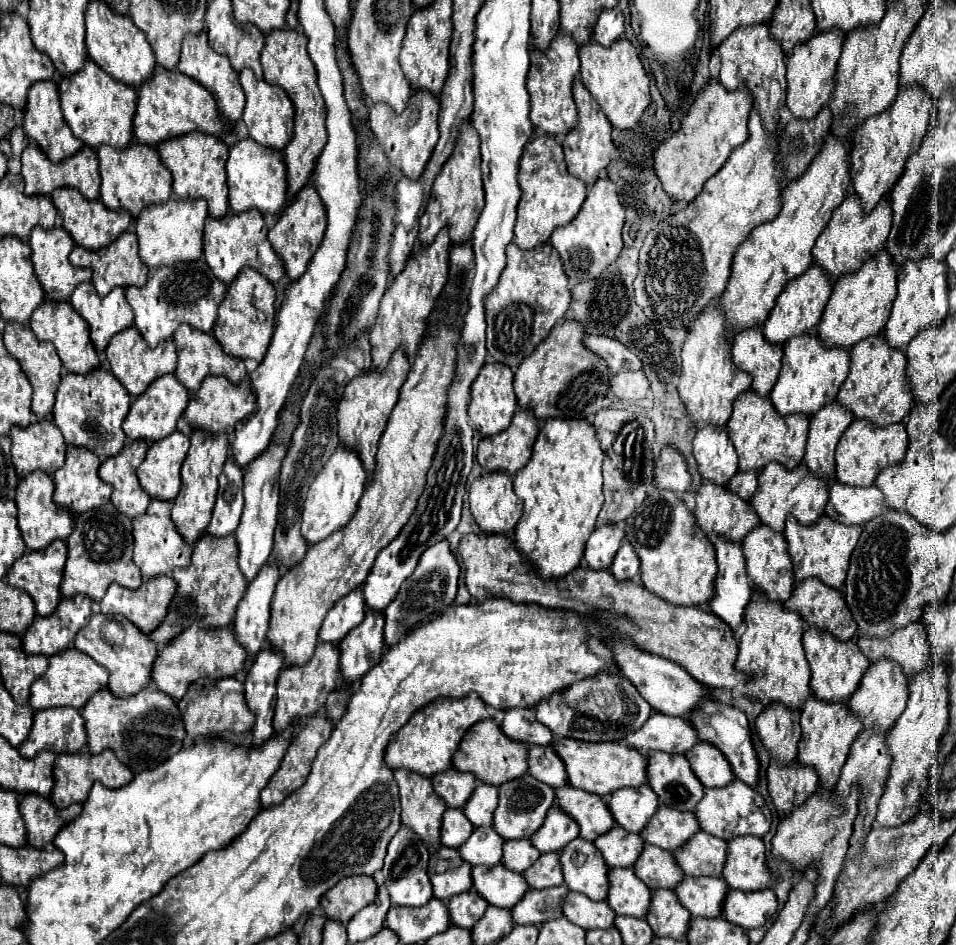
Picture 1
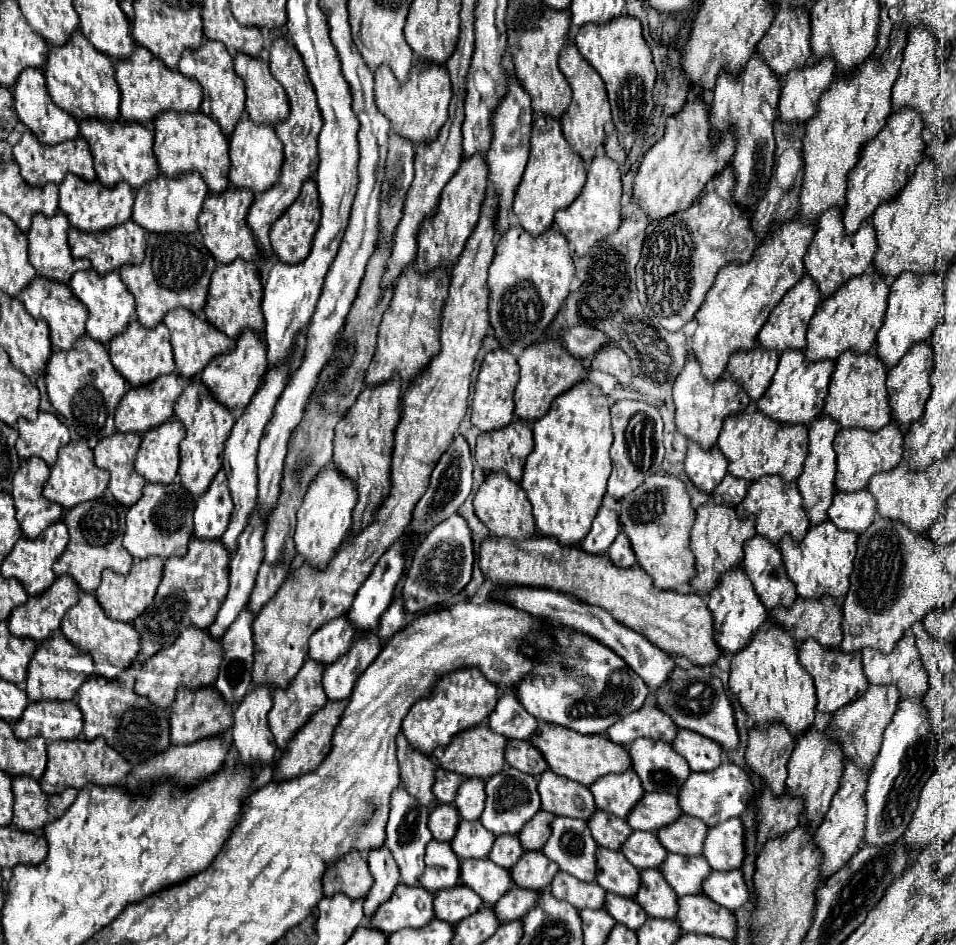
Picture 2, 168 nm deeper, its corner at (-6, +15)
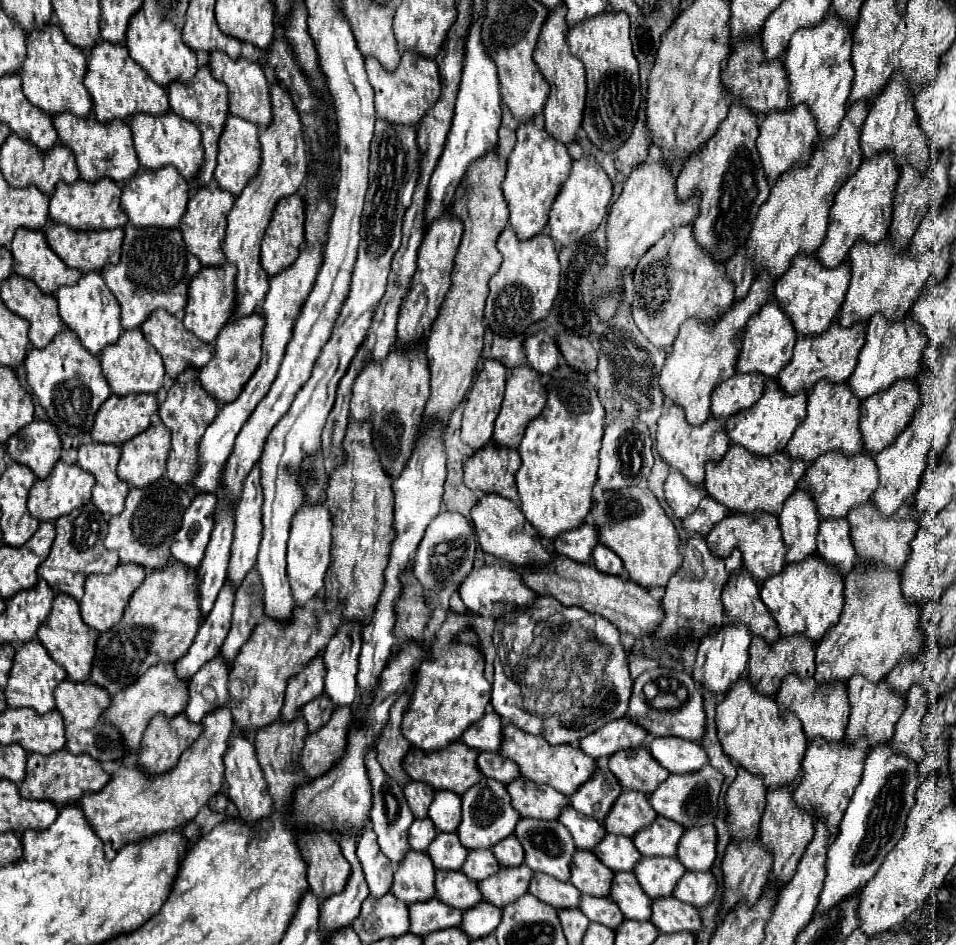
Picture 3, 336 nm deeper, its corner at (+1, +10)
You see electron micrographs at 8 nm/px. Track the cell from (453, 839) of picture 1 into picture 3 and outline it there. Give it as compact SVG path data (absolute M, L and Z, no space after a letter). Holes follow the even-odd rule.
M424 818L424 820L414 820L412 826L408 828L408 840L410 840L410 848L418 850L418 852L426 852L426 846L434 840L436 830L434 824Z

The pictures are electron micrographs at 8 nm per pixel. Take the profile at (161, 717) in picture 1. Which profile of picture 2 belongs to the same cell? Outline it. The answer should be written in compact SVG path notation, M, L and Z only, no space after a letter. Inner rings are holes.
M121 673L121 677L115 677L113 681L101 675L89 677L89 681L85 681L77 693L77 703L85 719L85 739L105 737L107 743L117 749L133 767L171 747L167 709L159 709L149 701L149 697L135 693L135 679L129 673Z

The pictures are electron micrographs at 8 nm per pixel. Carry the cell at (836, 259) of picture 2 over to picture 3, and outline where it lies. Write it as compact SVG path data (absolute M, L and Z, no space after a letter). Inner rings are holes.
M802 258L802 262L794 262L786 274L776 282L774 296L778 300L780 310L788 316L798 336L820 336L830 328L836 320L838 310L842 306L842 298L846 294L846 262L838 268L820 266L818 258Z

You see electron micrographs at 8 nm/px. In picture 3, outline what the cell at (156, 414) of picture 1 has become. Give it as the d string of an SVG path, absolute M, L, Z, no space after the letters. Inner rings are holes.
M110 394L108 400L98 408L94 416L94 426L90 430L90 436L98 444L122 446L126 438L132 438L134 434L140 434L142 430L146 430L146 426L150 426L150 416L156 412L158 412L158 404L154 394L128 394L124 398Z

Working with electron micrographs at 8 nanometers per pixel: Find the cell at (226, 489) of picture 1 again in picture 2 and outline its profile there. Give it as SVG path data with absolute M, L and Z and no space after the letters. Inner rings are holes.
M221 469L209 485L209 491L195 503L193 535L201 539L219 539L231 521L233 509L235 505L227 483L227 473Z

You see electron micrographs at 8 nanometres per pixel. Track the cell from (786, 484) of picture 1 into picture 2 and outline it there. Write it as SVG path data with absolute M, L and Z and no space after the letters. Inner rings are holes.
M765 475L761 479L757 479L745 499L737 505L737 513L739 515L755 515L757 519L757 533L773 539L773 543L779 543L781 537L785 533L791 533L797 541L801 541L801 537L805 537L807 529L809 529L809 513L805 511L803 507L803 497L799 493L799 487L797 487L797 479L795 481L785 481L781 477L775 477L775 475Z

